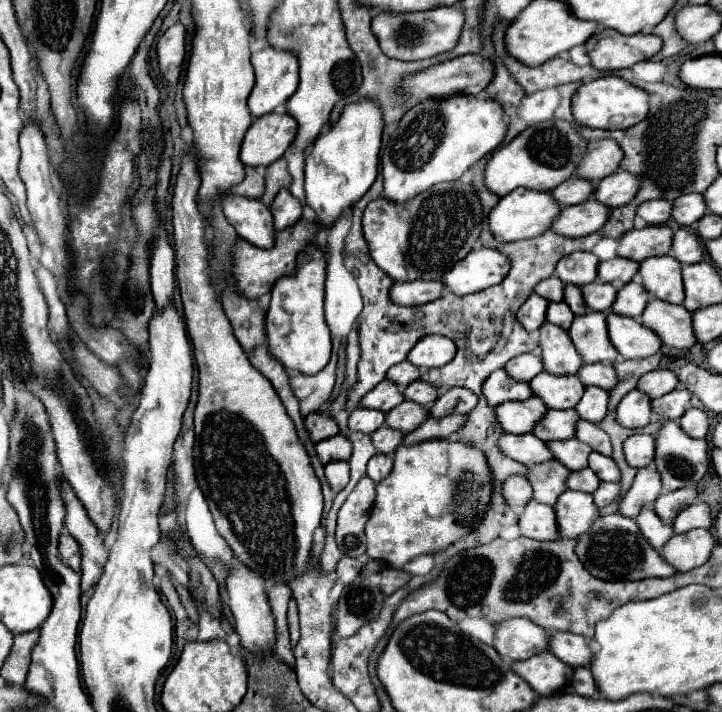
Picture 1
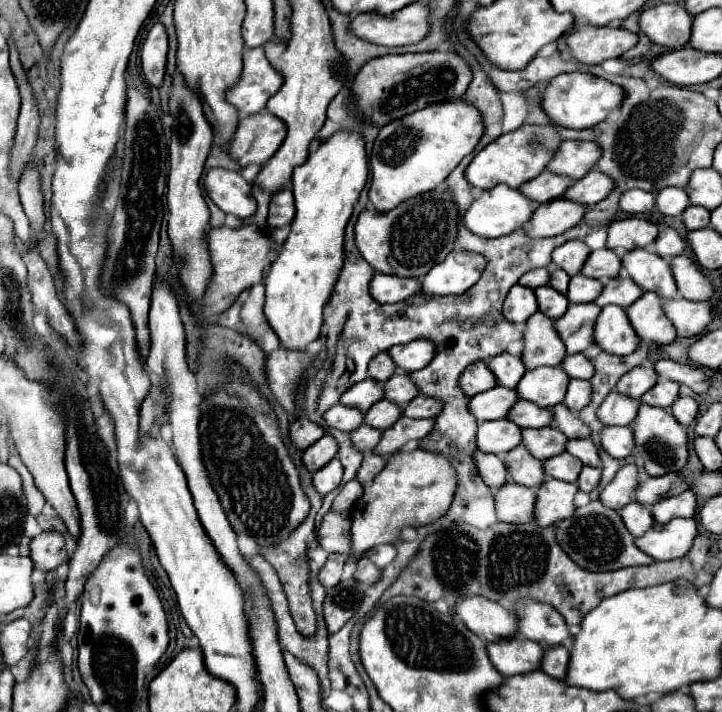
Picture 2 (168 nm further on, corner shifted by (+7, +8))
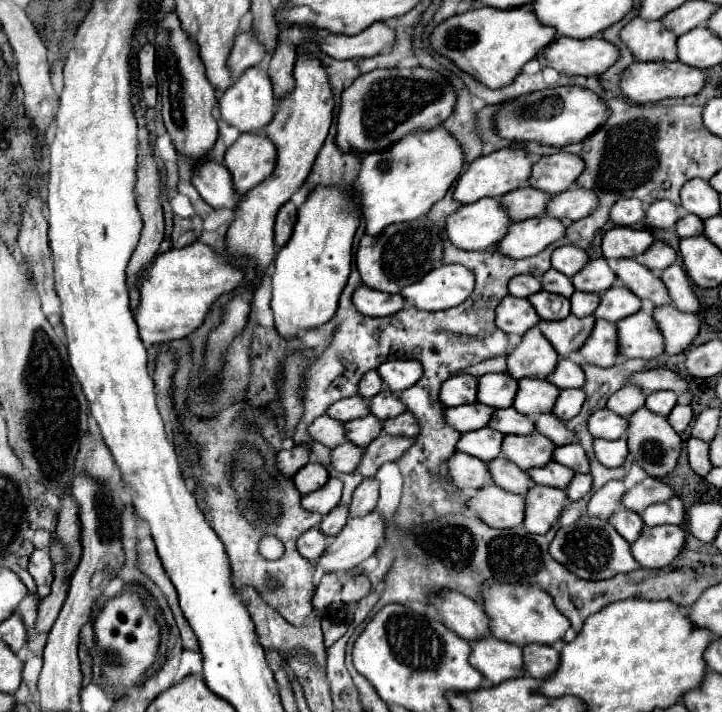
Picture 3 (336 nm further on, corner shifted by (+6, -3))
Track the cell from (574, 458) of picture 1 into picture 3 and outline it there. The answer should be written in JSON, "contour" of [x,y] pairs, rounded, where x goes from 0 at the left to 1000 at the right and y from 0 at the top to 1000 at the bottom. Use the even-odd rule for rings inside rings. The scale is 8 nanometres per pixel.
{"contour":[[[747,607],[730,612],[702,612],[697,624],[697,640],[713,649],[719,657],[747,657],[766,646],[769,624]]]}

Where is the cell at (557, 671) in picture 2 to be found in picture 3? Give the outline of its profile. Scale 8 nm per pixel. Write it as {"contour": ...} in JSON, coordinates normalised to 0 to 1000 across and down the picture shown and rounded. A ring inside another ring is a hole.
{"contour":[[[730,904],[724,910],[724,919],[727,919],[727,941],[744,955],[763,952],[774,938],[774,916],[766,907]]]}

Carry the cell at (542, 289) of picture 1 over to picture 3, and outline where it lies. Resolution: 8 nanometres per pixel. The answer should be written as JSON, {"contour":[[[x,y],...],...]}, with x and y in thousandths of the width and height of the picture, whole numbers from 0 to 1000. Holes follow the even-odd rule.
{"contour":[[[733,385],[713,388],[705,396],[705,413],[716,416],[716,419],[733,419],[735,413],[744,413],[747,407],[749,407],[749,393],[744,393],[741,388],[733,388]]]}

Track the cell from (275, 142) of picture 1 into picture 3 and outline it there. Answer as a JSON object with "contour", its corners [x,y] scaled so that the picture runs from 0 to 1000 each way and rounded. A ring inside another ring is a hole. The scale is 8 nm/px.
{"contour":[[[334,188],[312,213],[312,233],[323,247],[331,272],[345,270],[361,253],[375,247],[384,225],[384,208],[367,188]]]}

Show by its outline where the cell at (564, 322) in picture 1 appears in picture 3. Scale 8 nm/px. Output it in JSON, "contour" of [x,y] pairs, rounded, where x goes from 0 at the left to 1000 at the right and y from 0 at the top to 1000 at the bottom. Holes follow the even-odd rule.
{"contour":[[[755,407],[733,416],[733,424],[738,427],[738,433],[749,444],[749,449],[780,449],[791,441],[788,421],[783,416],[771,416],[771,413],[763,413]]]}

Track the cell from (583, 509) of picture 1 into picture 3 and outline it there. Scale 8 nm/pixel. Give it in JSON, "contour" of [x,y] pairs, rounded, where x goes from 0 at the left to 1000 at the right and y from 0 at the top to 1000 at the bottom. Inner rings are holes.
{"contour":[[[735,683],[727,694],[727,733],[730,747],[755,750],[774,728],[783,713],[785,691],[763,683]]]}

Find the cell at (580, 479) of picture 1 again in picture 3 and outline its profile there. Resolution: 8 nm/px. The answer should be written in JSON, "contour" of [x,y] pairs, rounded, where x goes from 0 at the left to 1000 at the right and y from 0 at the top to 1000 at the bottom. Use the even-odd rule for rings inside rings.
{"contour":[[[760,649],[758,654],[749,654],[749,657],[735,657],[730,663],[735,669],[735,674],[741,680],[749,680],[749,683],[766,683],[766,685],[777,685],[783,688],[794,671],[794,660],[783,657],[780,652],[771,652],[771,649]]]}

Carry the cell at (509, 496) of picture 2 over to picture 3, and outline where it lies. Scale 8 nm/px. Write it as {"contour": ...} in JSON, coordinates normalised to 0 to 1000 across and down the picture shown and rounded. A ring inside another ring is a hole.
{"contour":[[[675,680],[647,705],[650,713],[661,716],[663,728],[680,742],[713,742],[727,730],[727,699],[708,694],[686,680]]]}

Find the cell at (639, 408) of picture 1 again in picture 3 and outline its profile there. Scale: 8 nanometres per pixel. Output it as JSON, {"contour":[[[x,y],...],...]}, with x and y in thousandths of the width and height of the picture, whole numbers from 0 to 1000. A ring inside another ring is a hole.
{"contour":[[[843,573],[827,576],[819,587],[816,587],[816,607],[824,615],[838,615],[838,618],[855,618],[863,615],[868,607],[868,587],[846,579]]]}

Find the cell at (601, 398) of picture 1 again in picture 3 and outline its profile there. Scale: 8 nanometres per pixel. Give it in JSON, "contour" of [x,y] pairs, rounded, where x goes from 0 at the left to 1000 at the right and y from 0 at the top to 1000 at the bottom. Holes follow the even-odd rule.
{"contour":[[[777,548],[774,559],[771,559],[771,567],[766,573],[766,581],[785,593],[805,579],[807,565],[810,565],[810,551],[807,548]]]}

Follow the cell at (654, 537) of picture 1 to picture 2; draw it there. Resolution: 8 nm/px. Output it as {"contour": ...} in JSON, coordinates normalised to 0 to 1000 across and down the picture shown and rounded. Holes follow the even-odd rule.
{"contour":[[[870,706],[859,723],[864,726],[864,737],[870,737],[870,746],[878,751],[878,754],[886,754],[898,746],[898,740],[903,740],[906,735],[906,726],[900,721],[898,712],[886,709],[886,706]]]}

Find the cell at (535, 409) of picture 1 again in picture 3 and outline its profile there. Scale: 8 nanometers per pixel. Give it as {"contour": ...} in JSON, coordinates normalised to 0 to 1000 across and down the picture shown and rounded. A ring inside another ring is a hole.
{"contour":[[[658,565],[658,567],[650,567],[650,570],[619,573],[616,584],[619,584],[622,596],[627,601],[633,601],[636,607],[655,607],[655,604],[663,604],[663,601],[672,601],[680,593],[686,576],[688,573],[683,573],[683,570]]]}

